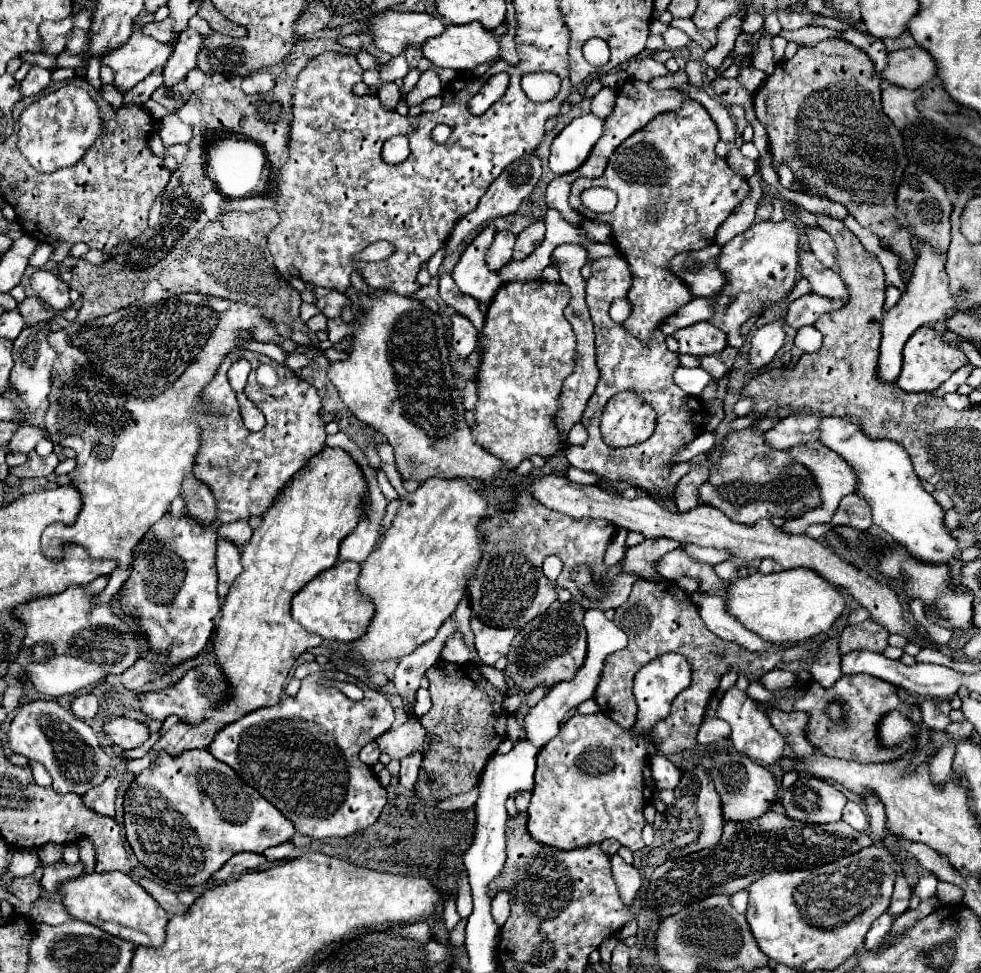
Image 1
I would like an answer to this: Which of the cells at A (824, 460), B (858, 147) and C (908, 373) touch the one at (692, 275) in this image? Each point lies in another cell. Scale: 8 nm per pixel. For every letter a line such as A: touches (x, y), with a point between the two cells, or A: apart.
A: apart
B: apart
C: apart

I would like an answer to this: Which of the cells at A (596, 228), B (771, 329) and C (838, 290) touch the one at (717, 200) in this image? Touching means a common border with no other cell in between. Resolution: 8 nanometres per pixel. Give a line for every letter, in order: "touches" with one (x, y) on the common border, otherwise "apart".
A: touches (602, 223)
B: apart
C: apart

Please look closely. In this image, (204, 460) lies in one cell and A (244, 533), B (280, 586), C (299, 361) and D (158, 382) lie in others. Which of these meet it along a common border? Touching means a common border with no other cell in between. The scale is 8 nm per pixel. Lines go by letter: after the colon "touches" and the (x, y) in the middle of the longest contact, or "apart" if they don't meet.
A: touches (233, 521)
B: touches (314, 455)
C: touches (291, 369)
D: touches (207, 408)

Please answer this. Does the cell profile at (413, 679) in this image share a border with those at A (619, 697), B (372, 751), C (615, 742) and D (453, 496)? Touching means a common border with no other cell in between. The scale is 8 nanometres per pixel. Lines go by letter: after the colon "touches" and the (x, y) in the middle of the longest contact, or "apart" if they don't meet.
A: apart
B: apart
C: apart
D: touches (428, 640)

